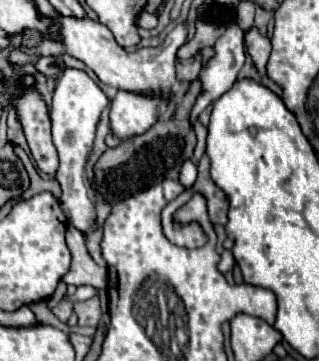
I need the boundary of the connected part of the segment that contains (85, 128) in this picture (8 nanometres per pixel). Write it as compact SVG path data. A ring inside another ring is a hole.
M65 68L61 78L57 80L57 88L53 94L53 106L51 106L51 124L53 124L53 144L59 152L57 180L63 188L63 196L59 198L59 202L61 202L61 208L65 212L69 224L75 226L77 230L81 230L83 234L91 234L97 228L95 204L91 200L91 192L85 182L83 168L85 168L87 156L89 156L93 140L95 140L95 126L107 104L109 104L109 100L105 96L105 92L83 70Z

